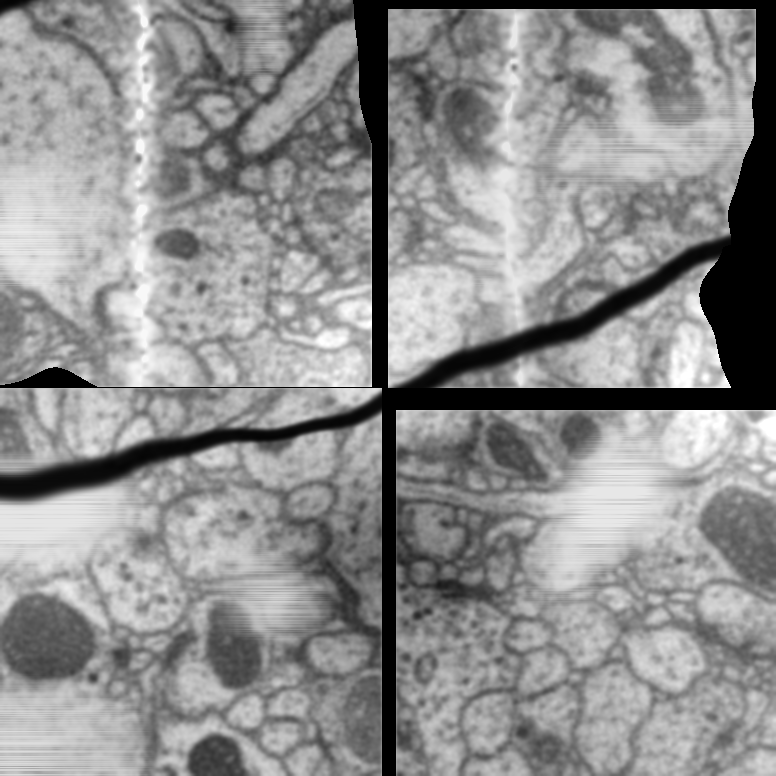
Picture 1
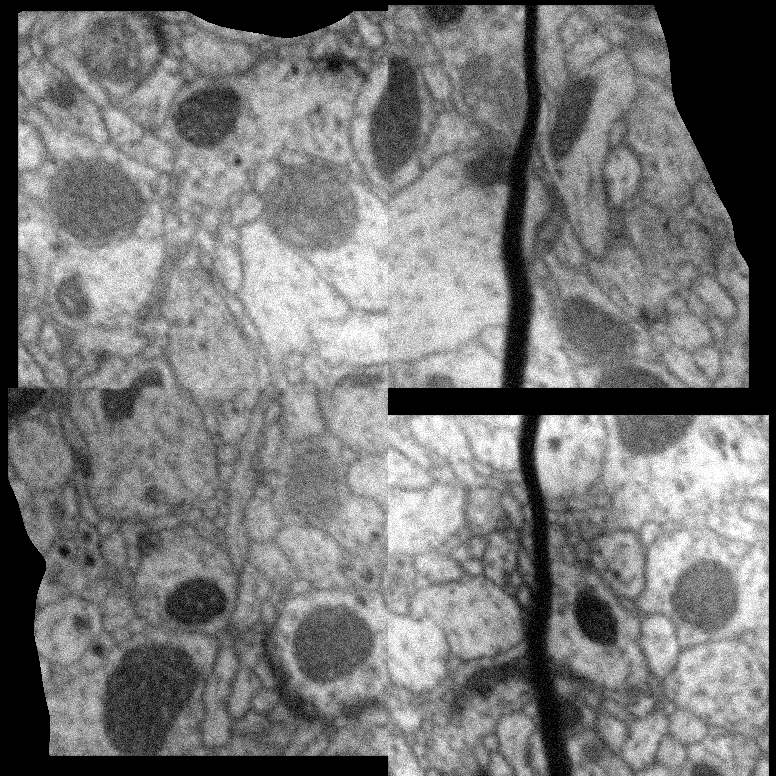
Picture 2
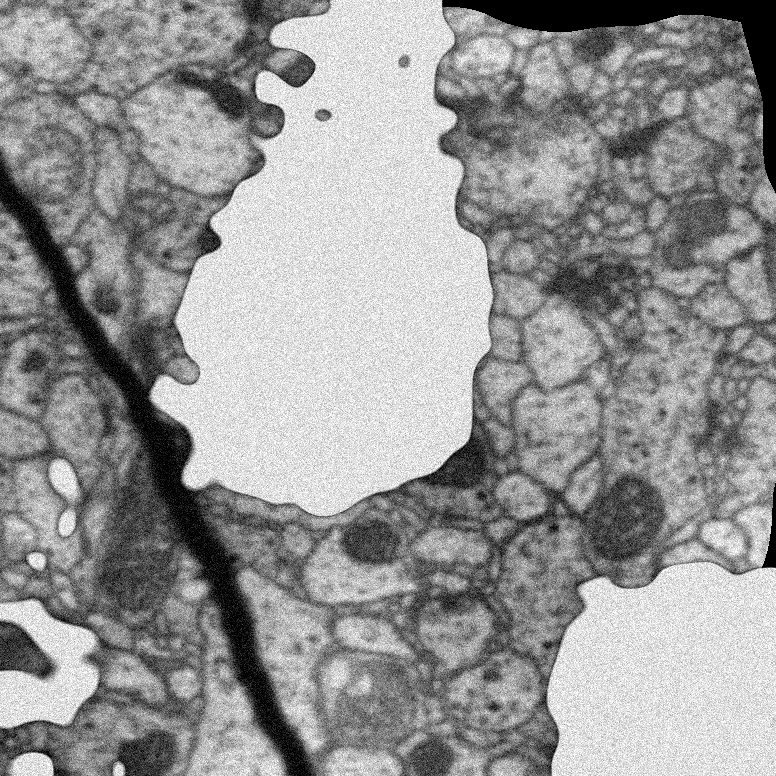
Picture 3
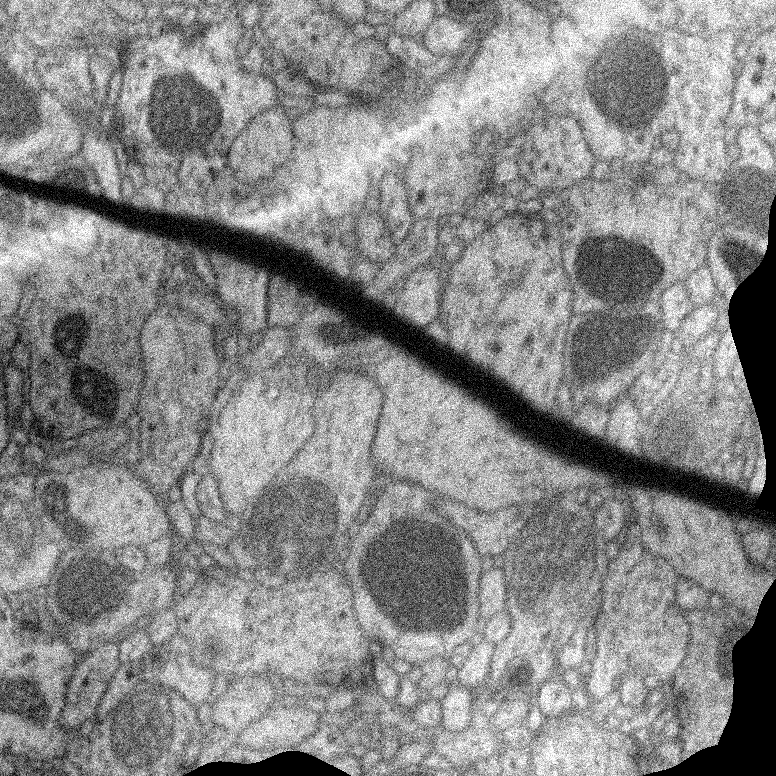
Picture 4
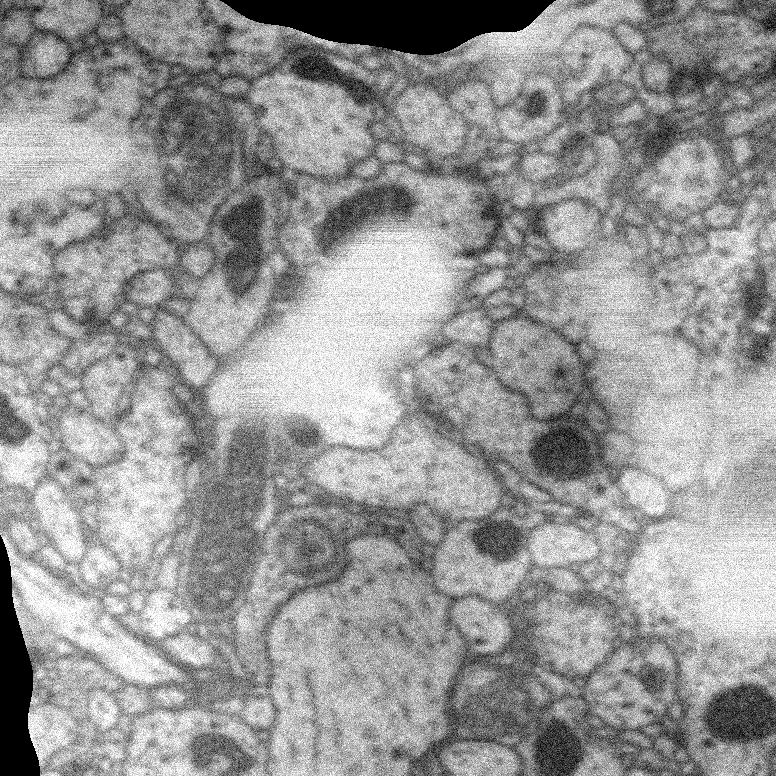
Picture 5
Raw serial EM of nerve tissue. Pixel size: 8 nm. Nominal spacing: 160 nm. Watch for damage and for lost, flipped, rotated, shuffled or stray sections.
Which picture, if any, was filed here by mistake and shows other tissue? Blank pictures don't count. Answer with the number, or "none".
none

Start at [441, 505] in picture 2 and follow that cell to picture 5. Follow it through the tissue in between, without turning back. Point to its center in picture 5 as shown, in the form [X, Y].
[531, 357]

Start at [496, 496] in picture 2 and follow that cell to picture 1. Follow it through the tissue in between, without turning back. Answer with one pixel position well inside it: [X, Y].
[170, 416]

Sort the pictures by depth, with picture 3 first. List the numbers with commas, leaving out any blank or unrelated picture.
3, 5, 1, 4, 2

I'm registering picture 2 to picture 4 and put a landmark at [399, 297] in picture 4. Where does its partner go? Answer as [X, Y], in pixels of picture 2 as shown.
[483, 466]

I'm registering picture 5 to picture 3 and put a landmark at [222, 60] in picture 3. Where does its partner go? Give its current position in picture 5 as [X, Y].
[348, 58]

